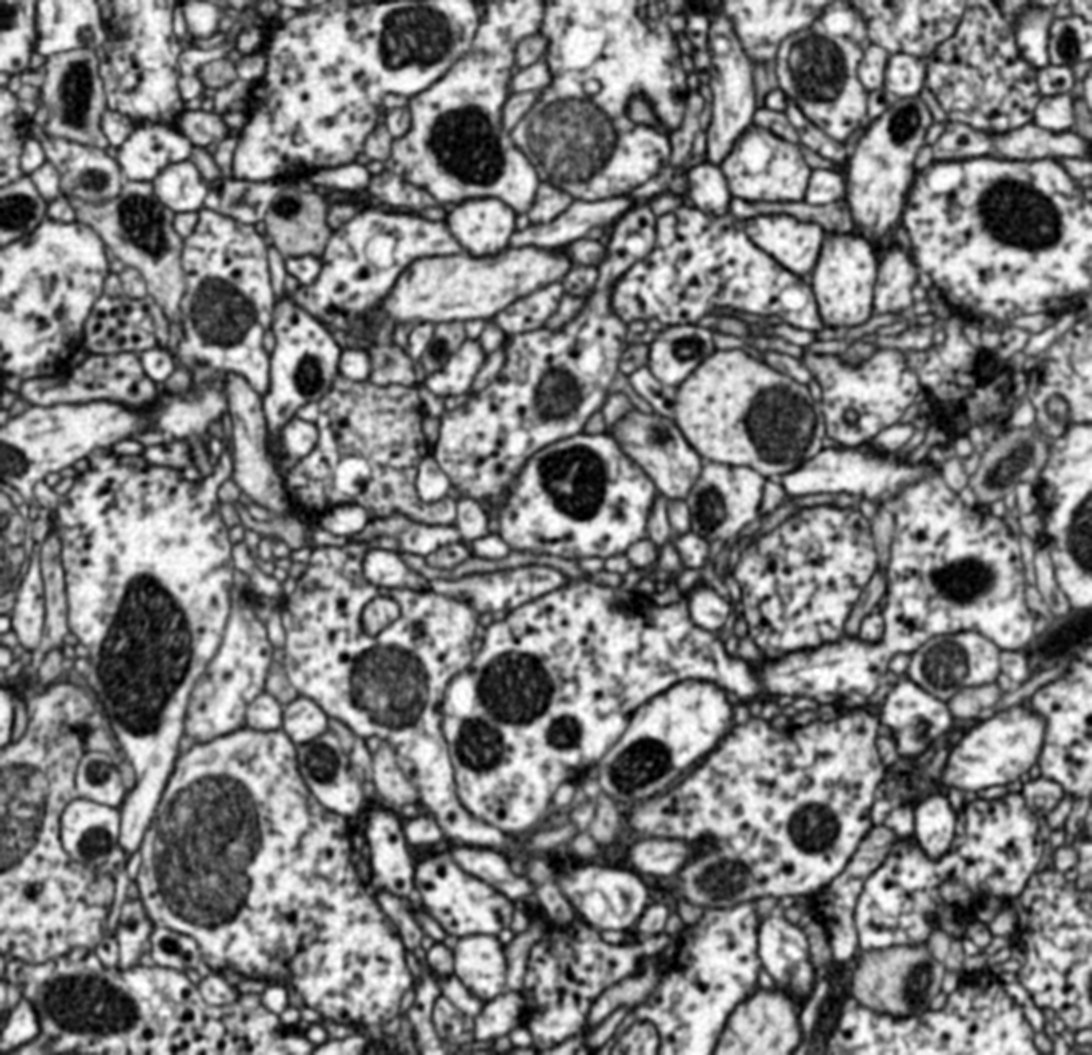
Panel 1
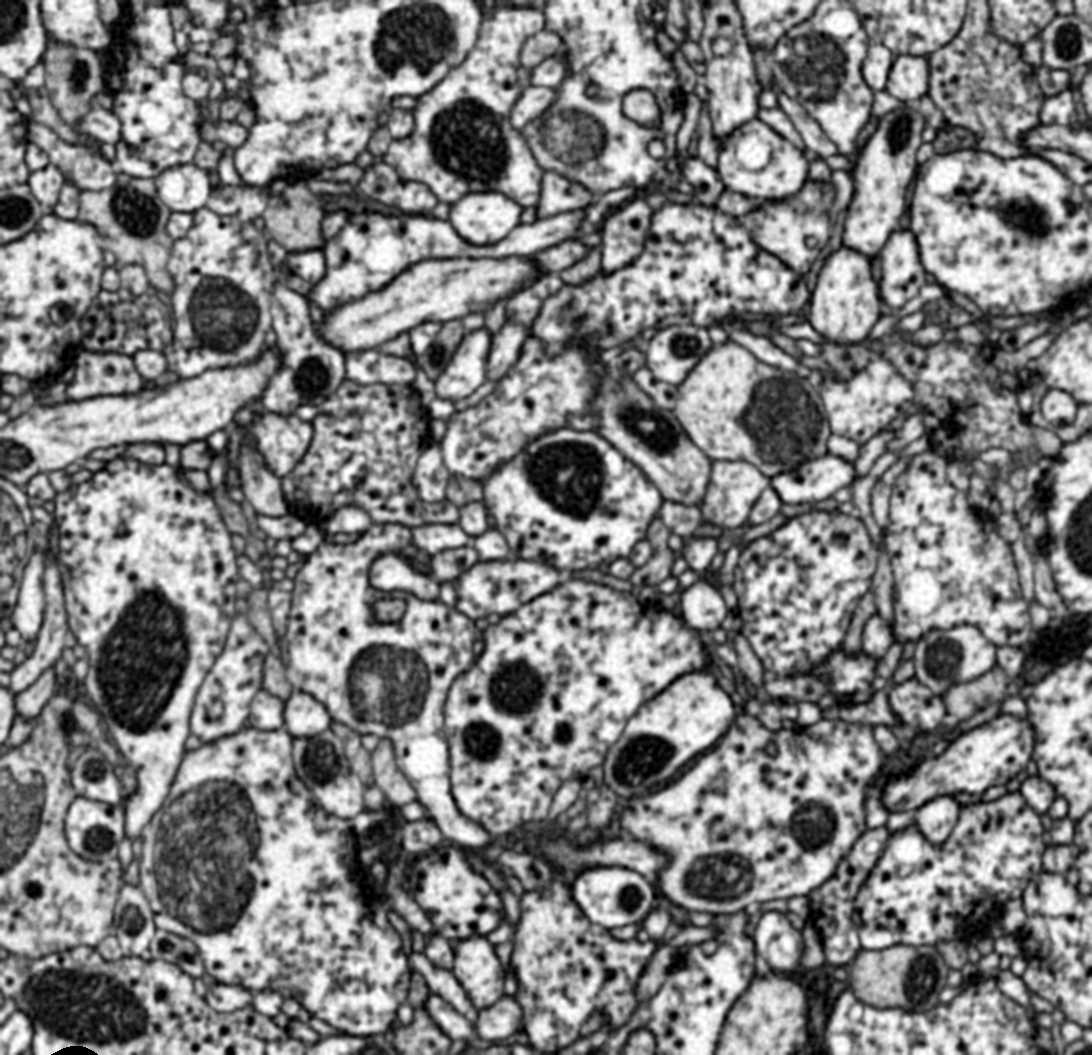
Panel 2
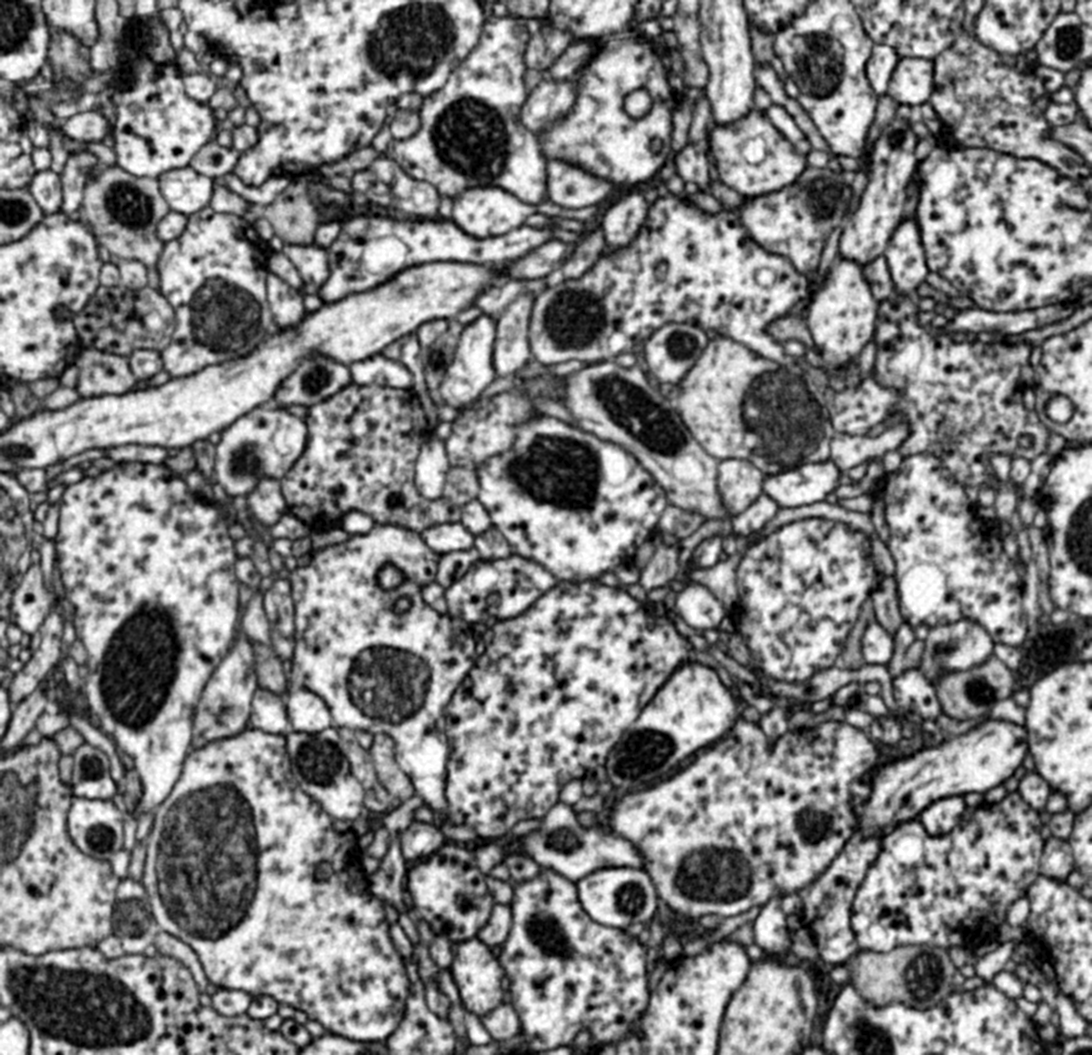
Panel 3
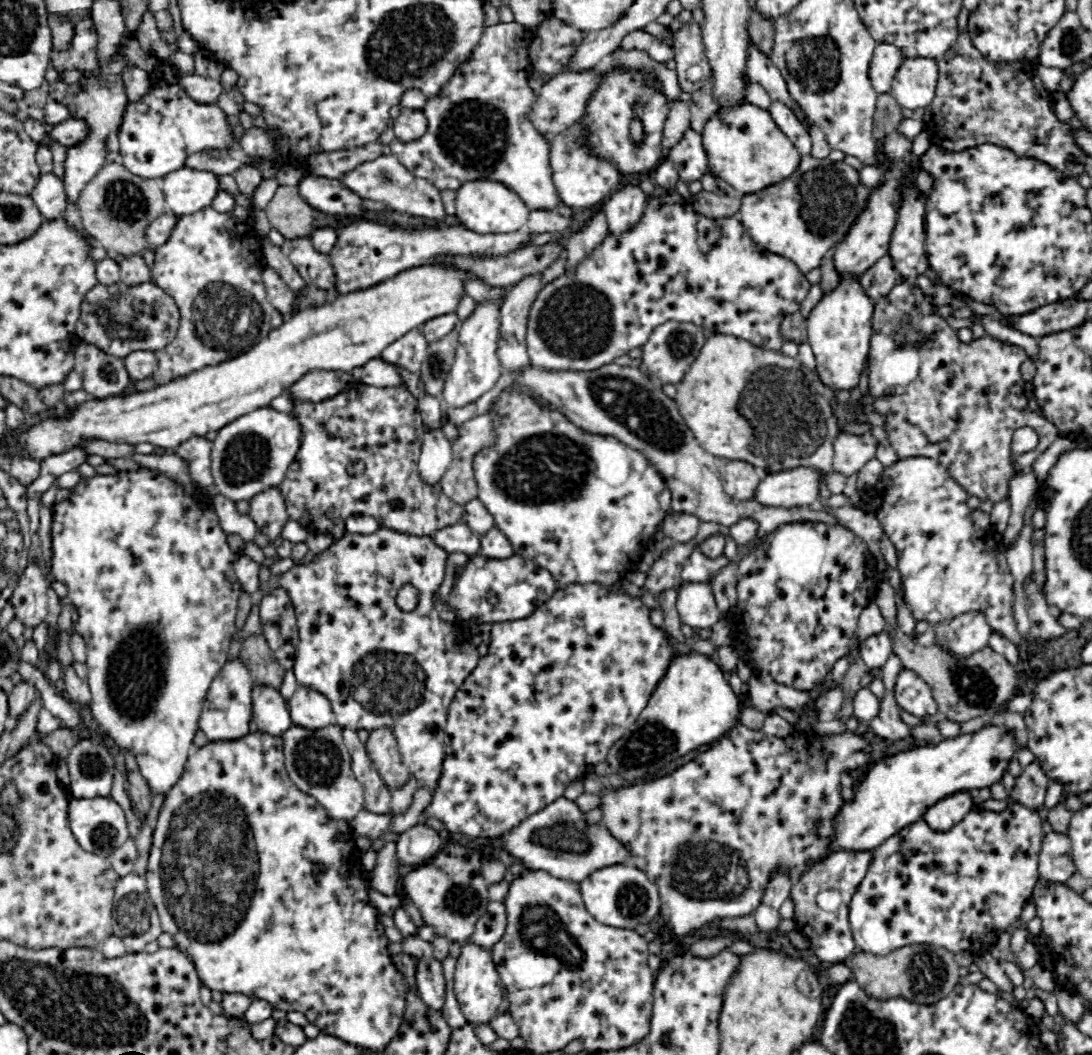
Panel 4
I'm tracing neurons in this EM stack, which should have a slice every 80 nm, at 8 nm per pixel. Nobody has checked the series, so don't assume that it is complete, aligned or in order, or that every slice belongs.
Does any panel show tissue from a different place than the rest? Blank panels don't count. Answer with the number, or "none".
none

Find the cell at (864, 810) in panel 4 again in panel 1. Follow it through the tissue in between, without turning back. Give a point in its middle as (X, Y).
(996, 752)

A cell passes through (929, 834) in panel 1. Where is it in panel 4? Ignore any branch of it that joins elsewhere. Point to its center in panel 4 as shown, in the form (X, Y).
(947, 814)

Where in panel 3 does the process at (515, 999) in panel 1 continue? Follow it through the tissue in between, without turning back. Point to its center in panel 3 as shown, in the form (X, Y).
(503, 1023)

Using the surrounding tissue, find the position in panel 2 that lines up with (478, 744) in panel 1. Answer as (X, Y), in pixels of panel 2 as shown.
(478, 744)

